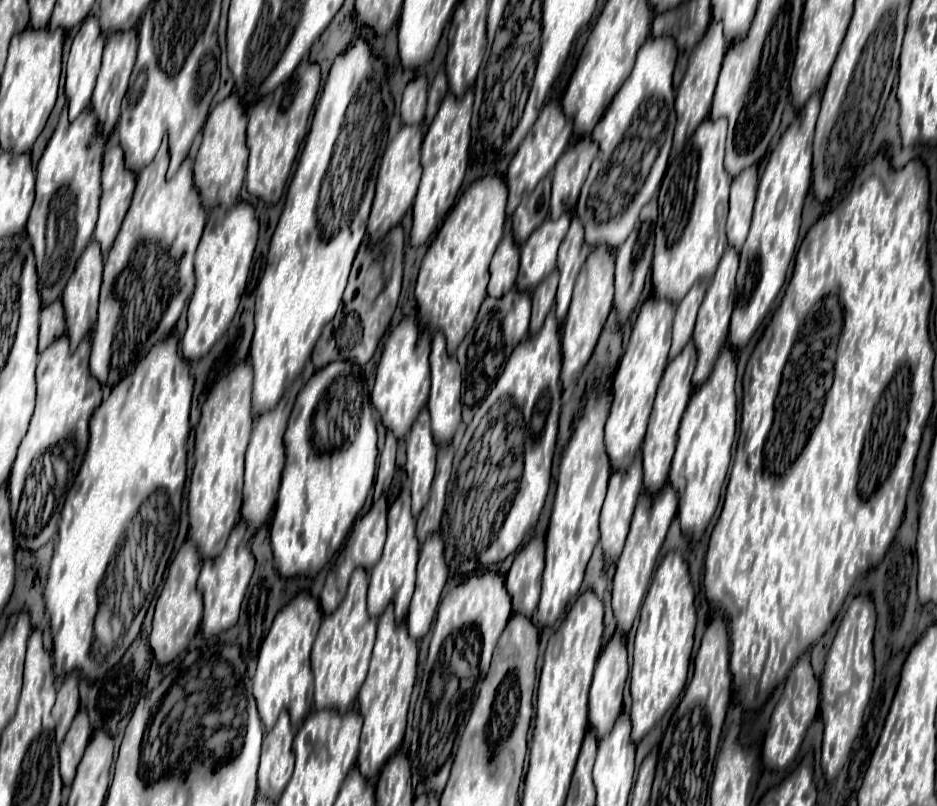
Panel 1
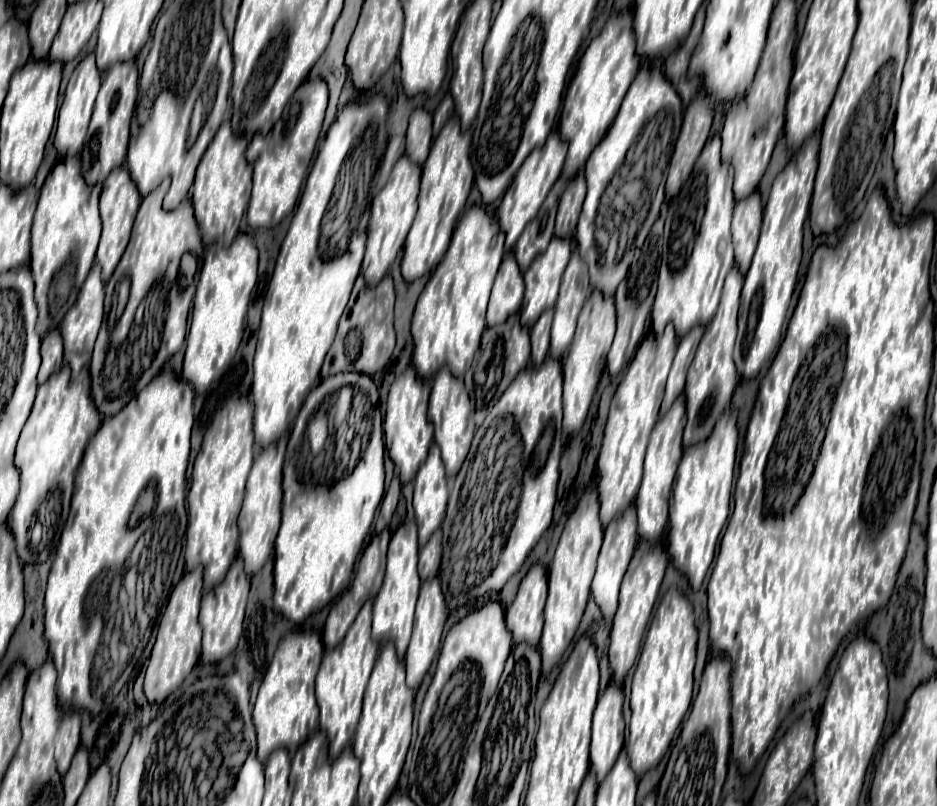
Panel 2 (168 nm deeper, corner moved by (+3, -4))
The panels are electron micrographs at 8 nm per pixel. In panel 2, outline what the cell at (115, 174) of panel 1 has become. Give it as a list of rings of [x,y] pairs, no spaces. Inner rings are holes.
[[[122,164],[118,168],[114,168],[108,178],[102,184],[102,194],[100,194],[100,218],[102,218],[102,236],[100,236],[100,244],[98,244],[98,252],[96,252],[96,260],[102,268],[102,280],[108,282],[108,278],[112,276],[126,244],[130,238],[130,230],[132,230],[132,222],[134,216],[138,212],[138,204],[140,204],[142,196],[136,188],[136,184],[130,178],[128,168]]]

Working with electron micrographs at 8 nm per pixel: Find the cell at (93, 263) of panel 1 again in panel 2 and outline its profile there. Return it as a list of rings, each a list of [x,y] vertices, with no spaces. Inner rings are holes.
[[[94,262],[88,278],[84,280],[76,302],[72,304],[72,308],[66,312],[62,324],[60,324],[60,332],[64,338],[64,360],[68,362],[72,376],[76,376],[80,372],[82,366],[90,364],[90,356],[92,356],[92,348],[102,324],[102,314],[104,314],[104,282],[100,278],[100,268]]]

